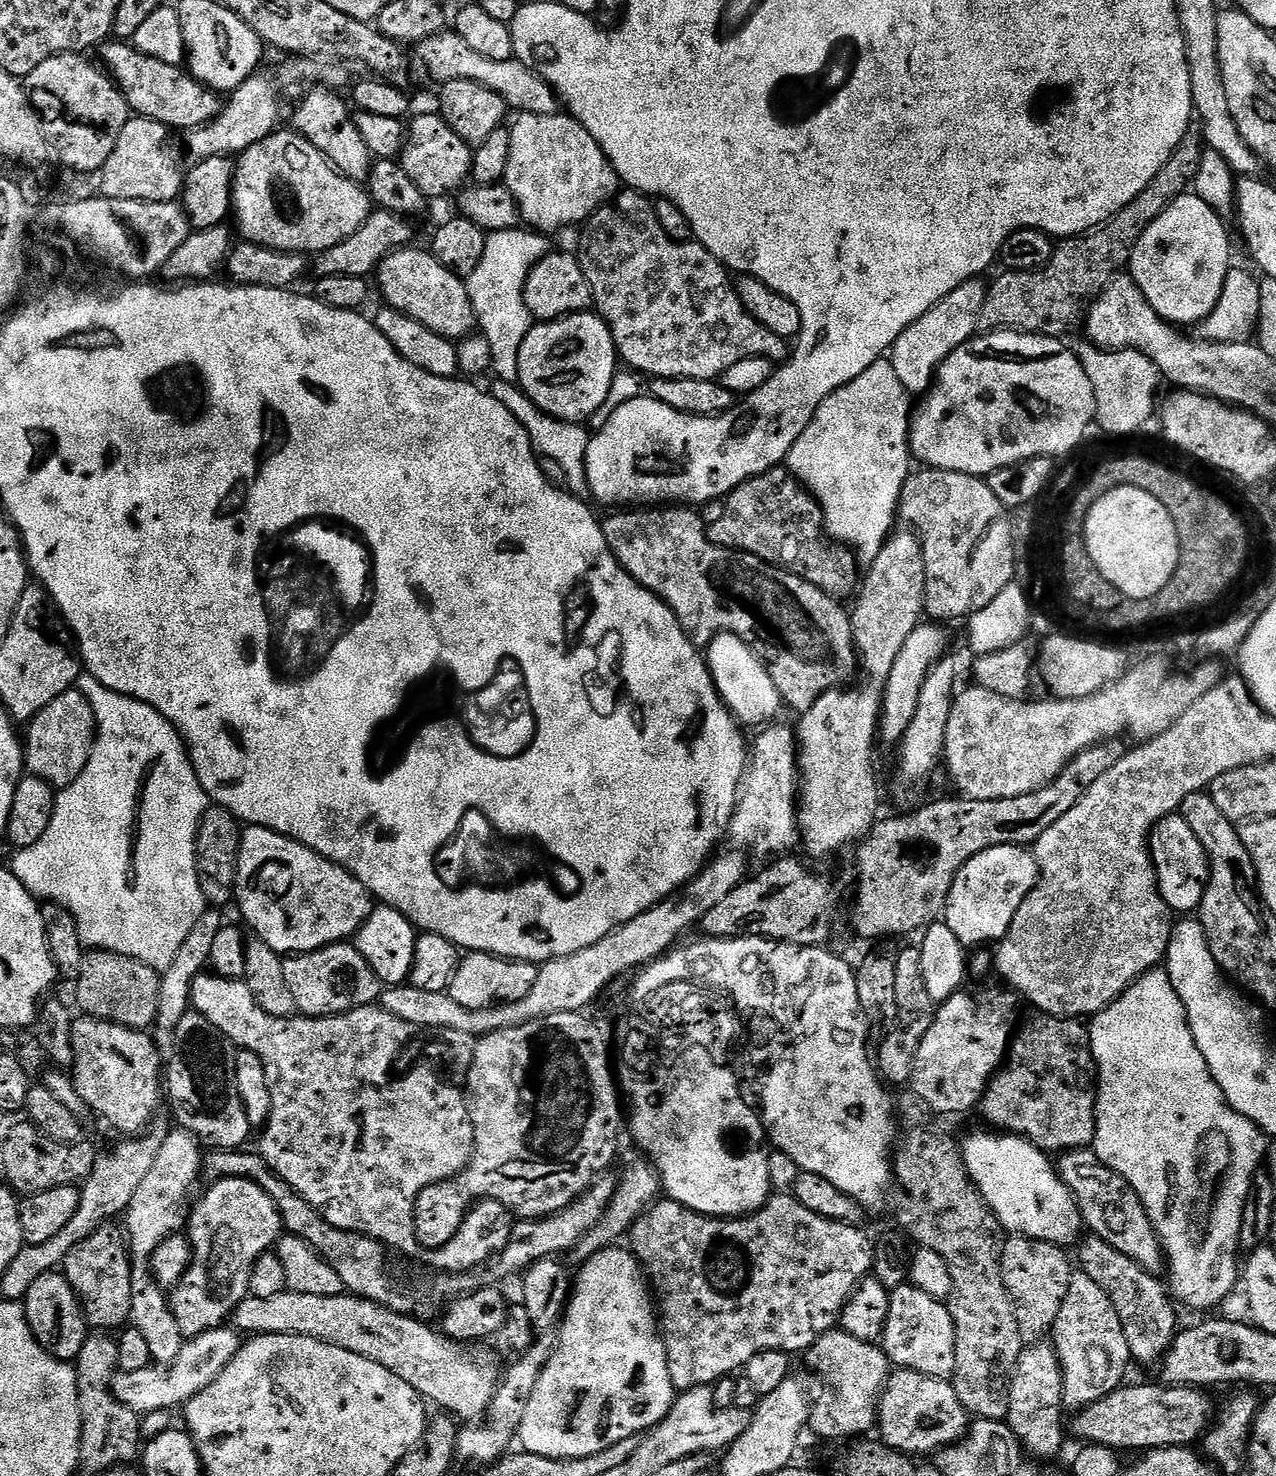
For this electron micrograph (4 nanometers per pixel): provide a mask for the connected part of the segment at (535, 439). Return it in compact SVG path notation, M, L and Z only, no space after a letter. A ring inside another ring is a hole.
M496 380L493 385L490 388L493 398L502 402L502 406L506 406L506 410L510 410L510 414L514 414L514 418L518 418L522 430L526 430L528 441L532 443L533 453L546 458L554 458L554 462L558 462L558 466L562 466L562 474L566 474L567 491L574 496L587 497L589 490L586 478L586 450L590 439L587 427L580 422L555 420L553 416L541 412L540 407L528 396L525 396L524 389L516 384L507 384L504 380Z

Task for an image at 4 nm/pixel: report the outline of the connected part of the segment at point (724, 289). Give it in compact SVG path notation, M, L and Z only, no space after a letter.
M635 190L617 191L616 195L607 204L601 206L594 215L589 216L584 221L579 232L580 249L575 249L574 255L582 266L582 274L586 274L586 282L590 282L594 311L596 315L604 319L604 325L610 330L612 341L616 347L617 357L623 363L625 360L628 363L625 365L631 371L643 374L645 377L648 375L648 378L657 380L681 380L682 378L716 380L723 372L730 370L730 366L735 366L738 362L746 362L746 358L766 358L773 362L787 361L790 355L789 341L778 338L778 334L770 334L770 330L766 330L766 326L762 326L762 322L755 320L745 310L736 293L736 285L729 269L725 268L718 258L714 258L714 254L706 251L700 243L677 244L675 240L668 237L666 230L662 230L662 226L658 226L655 203L645 196L643 192Z

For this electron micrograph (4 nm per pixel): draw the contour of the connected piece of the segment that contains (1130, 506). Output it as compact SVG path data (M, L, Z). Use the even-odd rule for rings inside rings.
M1134 486L1110 490L1098 502L1094 502L1094 506L1090 506L1084 519L1084 541L1102 578L1106 578L1106 582L1110 582L1110 586L1117 588L1129 601L1148 600L1158 594L1158 590L1162 590L1162 586L1170 582L1180 564L1182 537L1178 534L1174 518L1166 510L1166 506L1162 506L1162 502L1154 498L1154 494L1146 494L1146 490L1138 490Z

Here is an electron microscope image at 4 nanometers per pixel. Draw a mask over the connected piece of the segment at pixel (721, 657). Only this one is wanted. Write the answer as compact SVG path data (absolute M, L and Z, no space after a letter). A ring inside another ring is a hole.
M720 632L706 648L708 668L712 671L712 681L716 690L724 700L728 711L736 717L741 725L767 725L782 709L782 701L778 694L778 686L768 673L768 666L753 652L752 647L742 638L729 632Z

